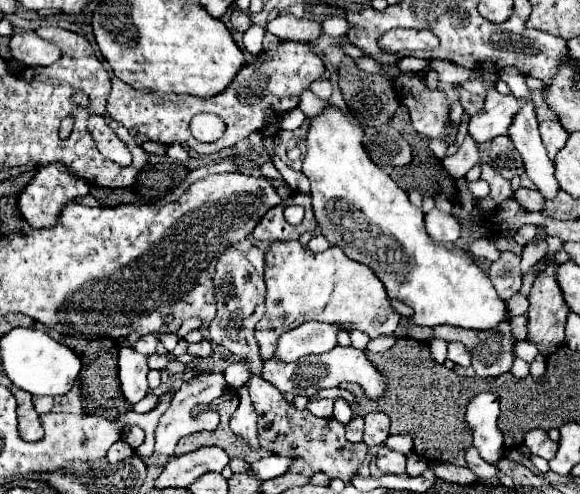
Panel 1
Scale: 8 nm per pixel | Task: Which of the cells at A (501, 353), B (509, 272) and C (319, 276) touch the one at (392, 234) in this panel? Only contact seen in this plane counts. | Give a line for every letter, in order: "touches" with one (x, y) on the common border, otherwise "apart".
A: touches (468, 328)
B: touches (494, 287)
C: touches (366, 265)

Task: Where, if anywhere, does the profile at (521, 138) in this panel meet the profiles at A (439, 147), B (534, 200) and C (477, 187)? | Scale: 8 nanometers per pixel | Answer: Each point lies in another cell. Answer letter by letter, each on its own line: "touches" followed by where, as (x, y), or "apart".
A: apart
B: touches (540, 193)
C: apart

